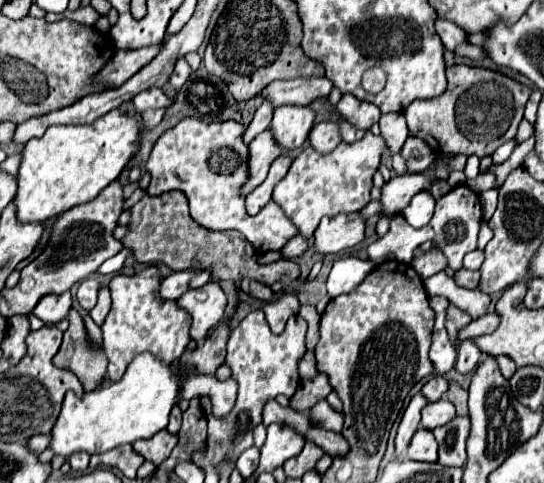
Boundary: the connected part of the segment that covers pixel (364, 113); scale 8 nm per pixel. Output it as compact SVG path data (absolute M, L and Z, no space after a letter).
M352 97L352 113L346 115L346 119L356 127L356 129L362 129L362 131L368 131L378 119L380 119L380 111L378 107L374 107L374 103L366 103L366 101L356 101Z

